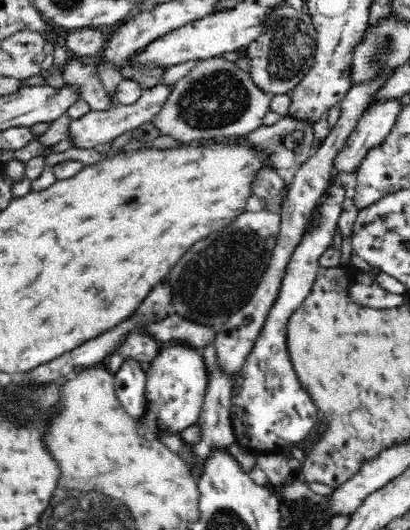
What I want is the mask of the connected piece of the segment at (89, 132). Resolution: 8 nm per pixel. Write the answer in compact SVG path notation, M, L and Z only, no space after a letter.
M158 85L153 88L147 88L143 91L141 98L137 99L137 102L131 103L131 105L121 105L118 103L109 111L90 110L83 116L72 119L68 129L68 139L71 142L71 148L94 149L96 145L112 142L113 139L119 137L125 131L132 131L145 122L151 122L151 117L155 113L159 113L161 105L167 102L171 91L171 86L164 87L163 85Z

